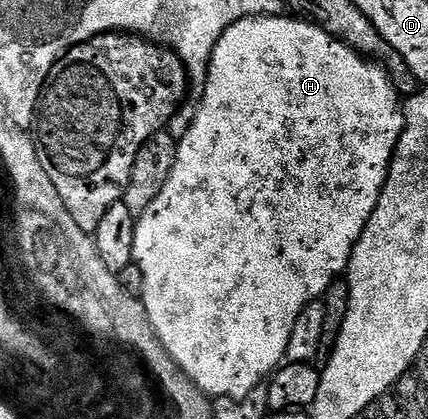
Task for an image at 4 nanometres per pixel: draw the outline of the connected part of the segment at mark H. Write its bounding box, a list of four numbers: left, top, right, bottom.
[133,16,403,400]

